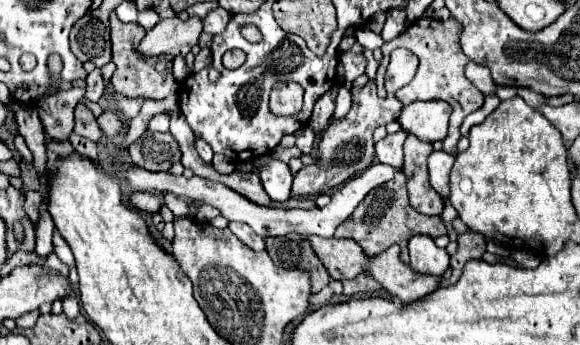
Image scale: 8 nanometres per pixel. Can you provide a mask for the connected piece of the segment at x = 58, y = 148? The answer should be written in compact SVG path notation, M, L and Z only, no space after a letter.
M47 138L46 146L48 147L47 150L49 152L64 158L75 153L75 149L68 140L65 142L56 143L53 142L53 140L49 140L49 138Z

